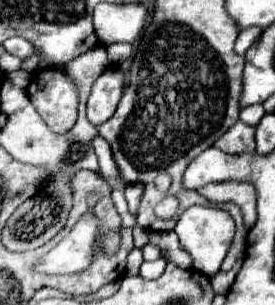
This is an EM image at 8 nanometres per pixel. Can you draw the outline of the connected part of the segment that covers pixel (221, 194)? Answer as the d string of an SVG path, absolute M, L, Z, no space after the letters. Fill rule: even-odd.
M212 183L198 189L198 193L214 204L231 202L238 205L246 229L257 220L257 197L254 187L248 183Z

